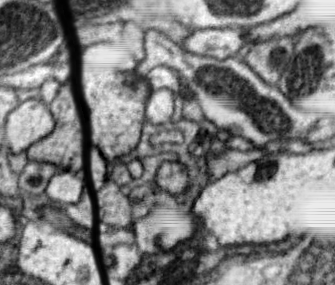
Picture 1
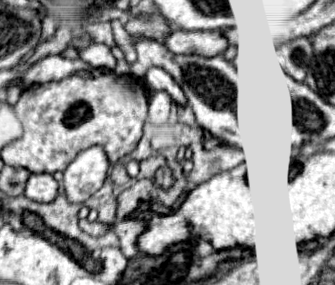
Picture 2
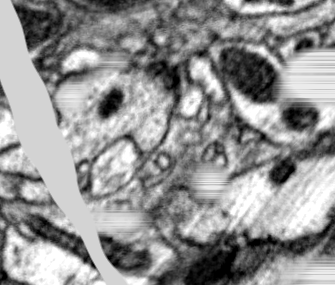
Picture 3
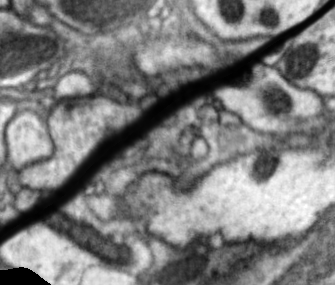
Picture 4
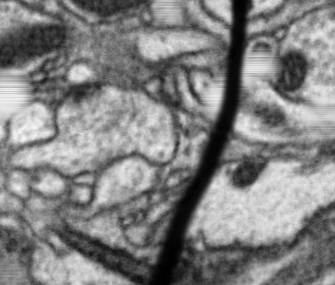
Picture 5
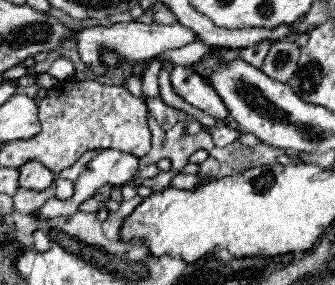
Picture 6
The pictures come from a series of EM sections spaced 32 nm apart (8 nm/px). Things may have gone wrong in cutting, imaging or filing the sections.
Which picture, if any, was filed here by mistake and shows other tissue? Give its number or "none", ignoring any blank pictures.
none

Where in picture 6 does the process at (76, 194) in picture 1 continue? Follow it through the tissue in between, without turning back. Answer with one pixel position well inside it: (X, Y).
(34, 176)

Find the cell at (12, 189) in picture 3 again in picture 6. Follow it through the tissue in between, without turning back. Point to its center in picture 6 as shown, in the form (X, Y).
(6, 181)

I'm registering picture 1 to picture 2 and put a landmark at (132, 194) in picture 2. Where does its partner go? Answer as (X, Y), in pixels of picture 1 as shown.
(142, 193)

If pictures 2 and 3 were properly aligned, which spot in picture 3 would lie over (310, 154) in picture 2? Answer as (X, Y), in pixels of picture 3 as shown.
(301, 151)

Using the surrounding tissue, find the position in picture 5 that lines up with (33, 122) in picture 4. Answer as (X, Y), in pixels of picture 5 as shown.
(40, 112)

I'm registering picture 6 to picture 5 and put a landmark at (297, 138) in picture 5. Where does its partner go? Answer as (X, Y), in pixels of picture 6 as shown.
(314, 143)

